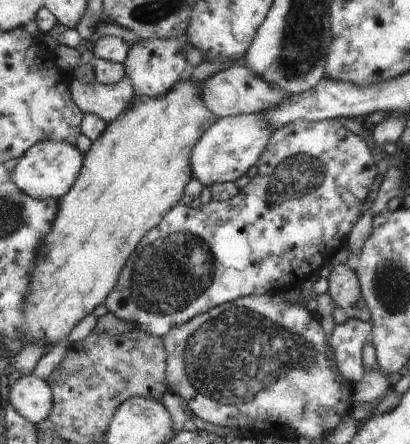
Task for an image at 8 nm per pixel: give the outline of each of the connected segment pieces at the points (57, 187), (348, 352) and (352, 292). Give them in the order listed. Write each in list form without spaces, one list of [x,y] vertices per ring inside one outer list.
[[[43,141],[32,147],[26,155],[18,162],[13,170],[12,182],[18,184],[22,192],[27,192],[28,196],[44,200],[61,200],[72,188],[82,174],[86,154],[78,148],[78,145],[70,142]]]
[[[351,314],[346,322],[337,324],[331,335],[332,350],[336,355],[336,366],[350,385],[364,378],[362,350],[370,340],[372,321],[361,321]]]
[[[342,263],[332,268],[327,279],[328,288],[330,288],[329,295],[336,306],[351,311],[361,297],[360,282],[355,271]]]

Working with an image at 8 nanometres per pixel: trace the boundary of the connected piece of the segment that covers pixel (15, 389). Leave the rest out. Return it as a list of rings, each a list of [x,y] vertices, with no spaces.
[[[36,374],[18,379],[9,391],[9,399],[24,418],[37,426],[45,422],[55,407],[52,385]]]

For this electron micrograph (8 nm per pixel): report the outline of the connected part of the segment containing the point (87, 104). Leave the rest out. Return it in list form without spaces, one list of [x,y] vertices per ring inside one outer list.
[[[126,76],[120,84],[102,83],[85,84],[73,79],[70,83],[75,101],[84,112],[97,114],[108,123],[118,120],[131,104],[138,98],[134,82]]]

